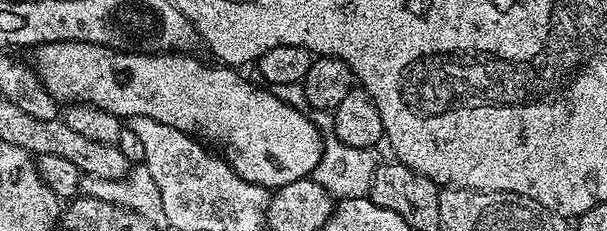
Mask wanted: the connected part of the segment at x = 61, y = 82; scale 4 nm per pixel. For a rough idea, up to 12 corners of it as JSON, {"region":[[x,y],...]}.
{"region":[[37,44],[54,99],[154,118],[246,182],[309,179],[311,115],[196,54]]}

